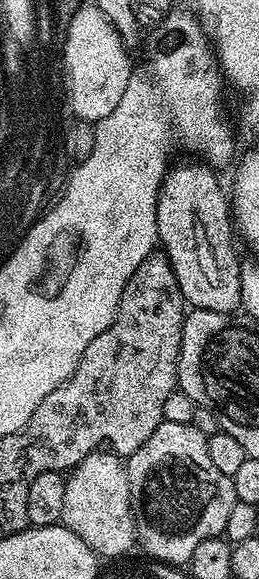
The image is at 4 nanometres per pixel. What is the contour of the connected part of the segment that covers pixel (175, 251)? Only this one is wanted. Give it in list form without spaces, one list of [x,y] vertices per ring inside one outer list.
[[[202,162],[173,165],[160,186],[159,200],[156,205],[156,233],[159,245],[171,264],[175,279],[182,290],[185,303],[193,309],[235,313],[240,307],[240,256],[237,256],[232,240],[234,224],[227,196],[210,166]]]

